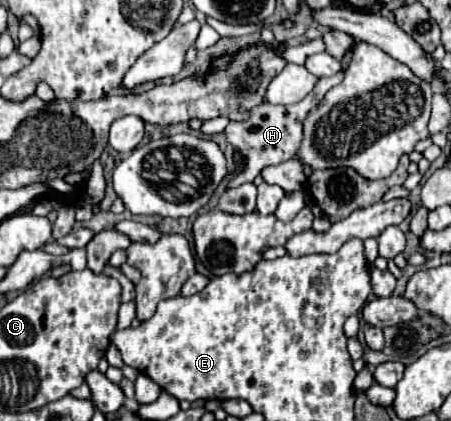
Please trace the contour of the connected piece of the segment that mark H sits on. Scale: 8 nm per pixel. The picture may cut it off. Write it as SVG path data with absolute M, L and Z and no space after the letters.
M342 73L338 75L332 75L332 77L322 77L318 81L318 85L314 87L314 91L304 97L302 101L294 103L294 105L270 105L270 103L262 103L258 105L256 109L252 109L250 117L246 121L230 121L228 127L226 127L226 139L236 147L236 149L254 149L254 151L246 151L246 167L240 175L234 175L226 189L232 189L232 187L240 187L244 183L250 183L254 181L264 167L270 167L270 165L280 165L288 159L296 159L298 157L298 145L302 143L302 121L306 119L306 115L310 113L312 107L316 107L322 97L342 81Z

